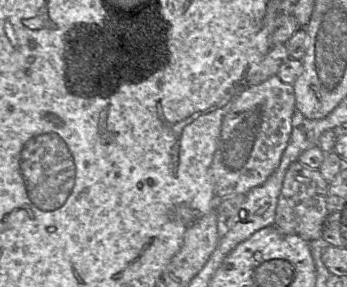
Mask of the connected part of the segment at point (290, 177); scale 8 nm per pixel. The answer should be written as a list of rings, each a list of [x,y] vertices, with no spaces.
[[[299,161],[291,163],[285,174],[278,197],[274,226],[285,235],[296,235],[307,242],[322,238],[322,225],[326,216],[329,214],[326,207],[327,191],[328,182],[318,170],[310,169],[302,165]]]

